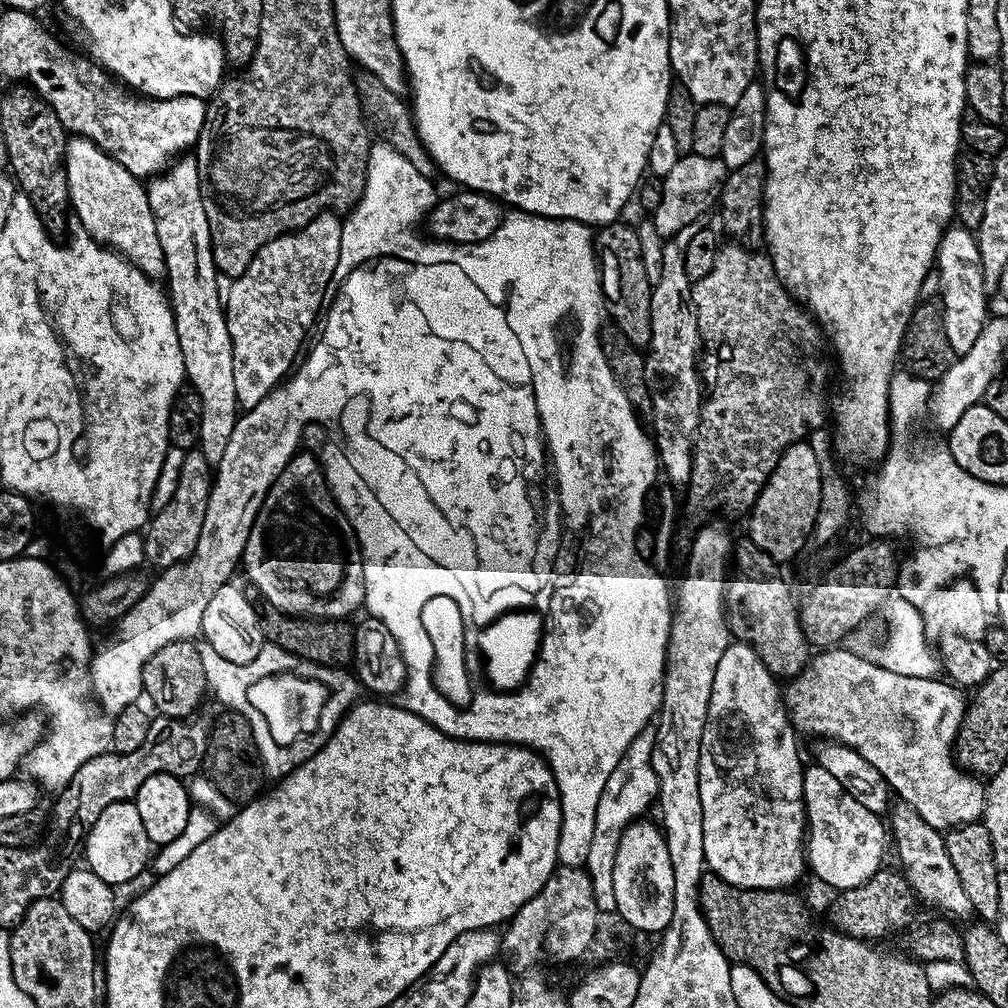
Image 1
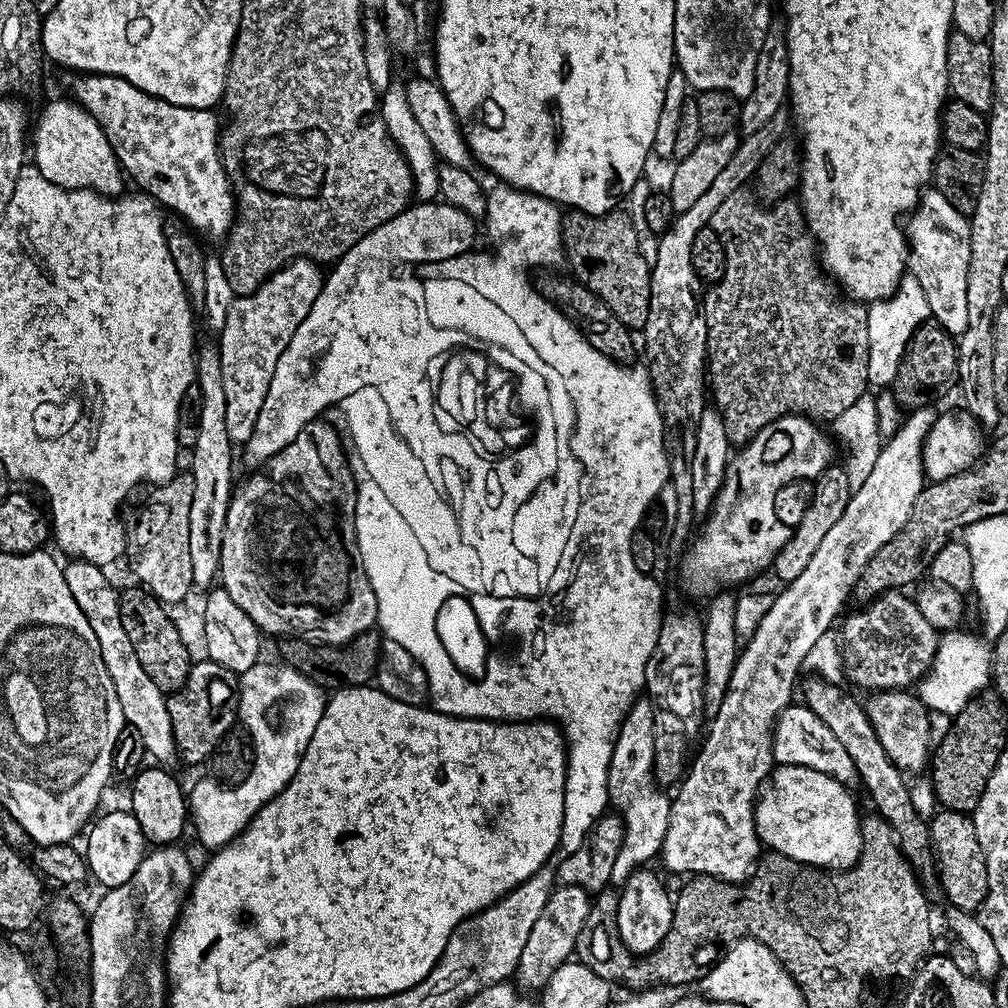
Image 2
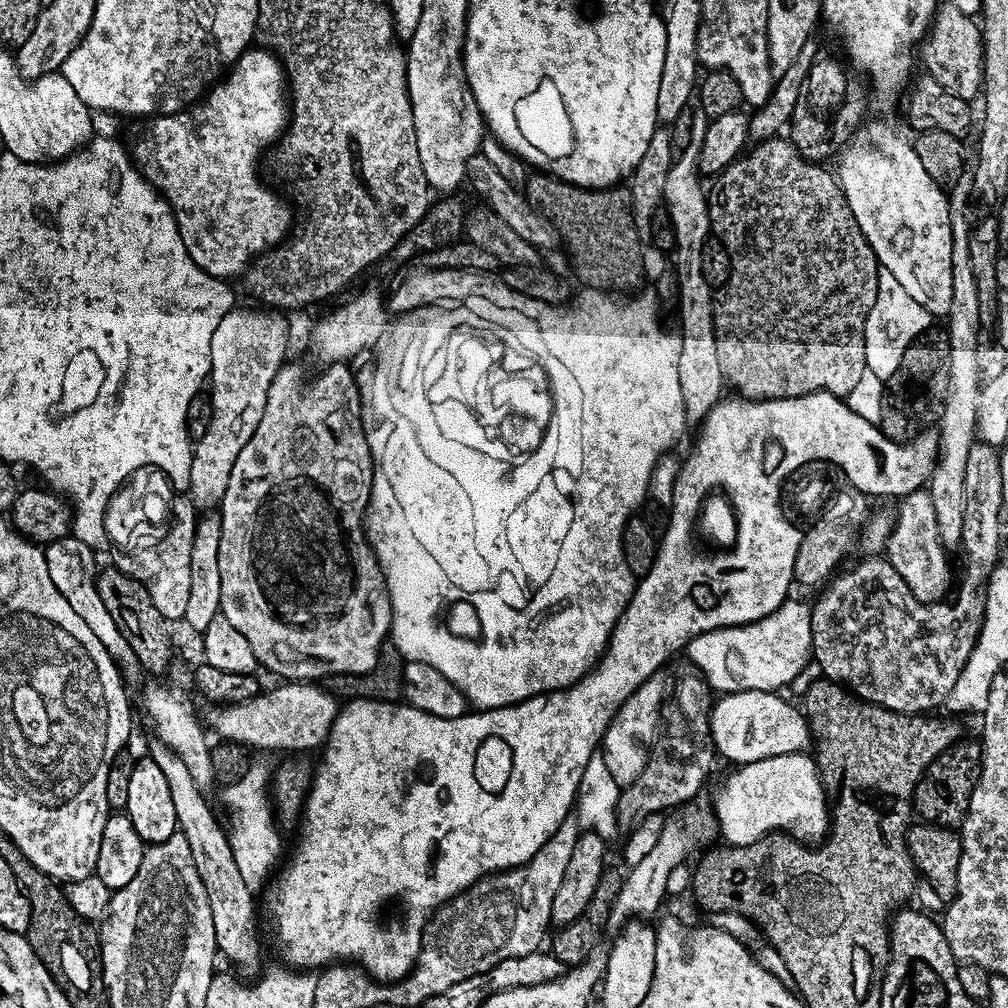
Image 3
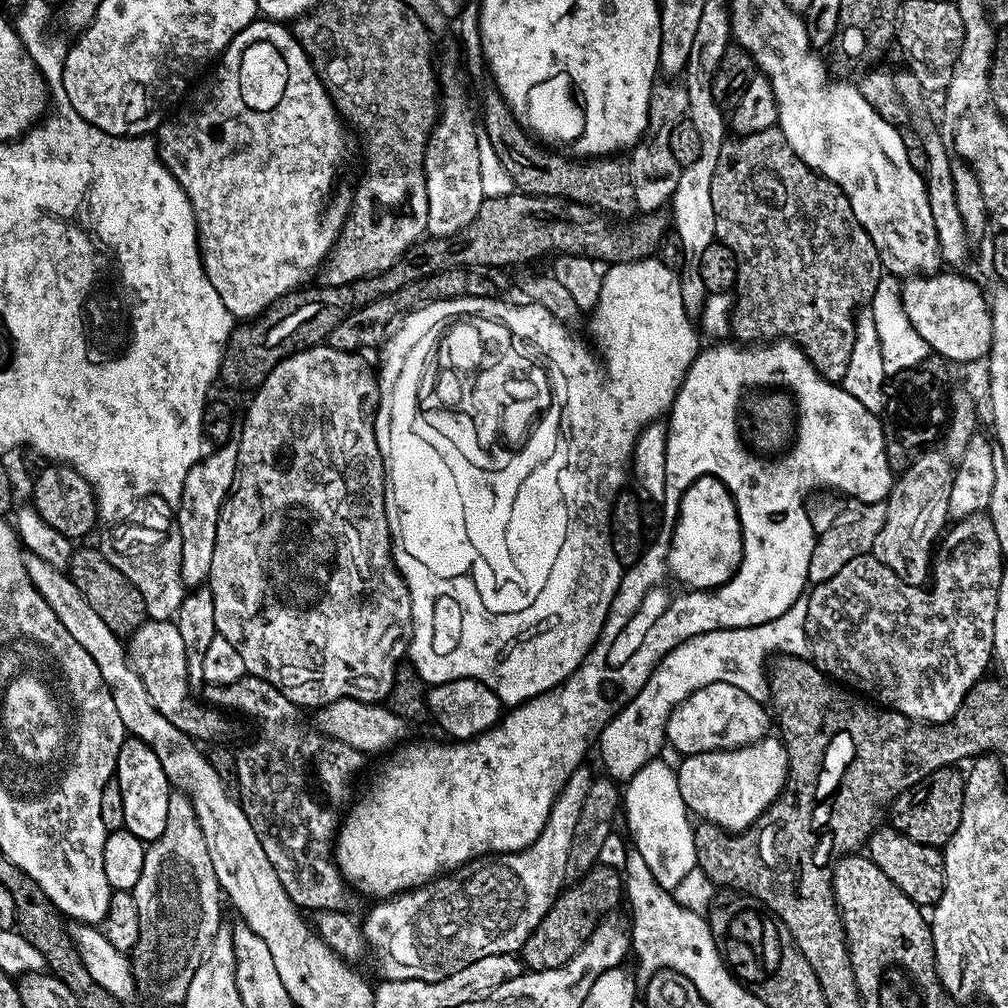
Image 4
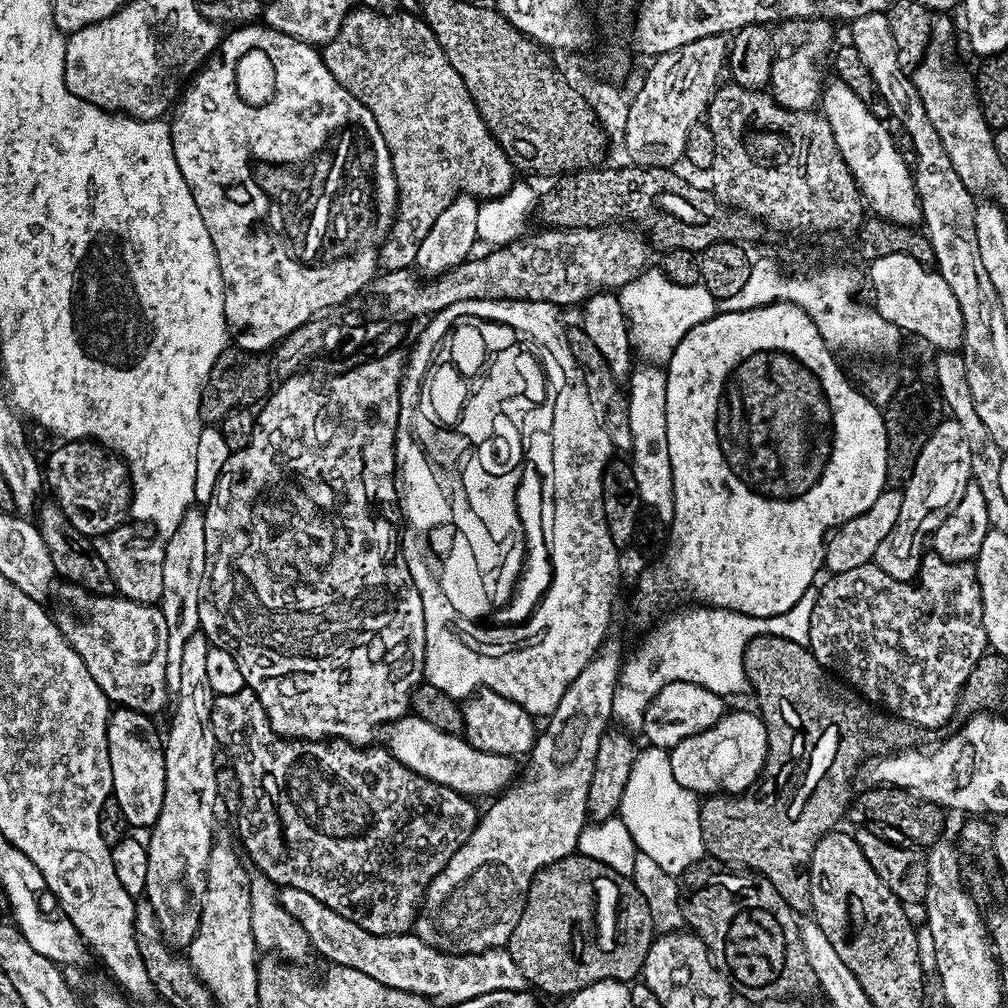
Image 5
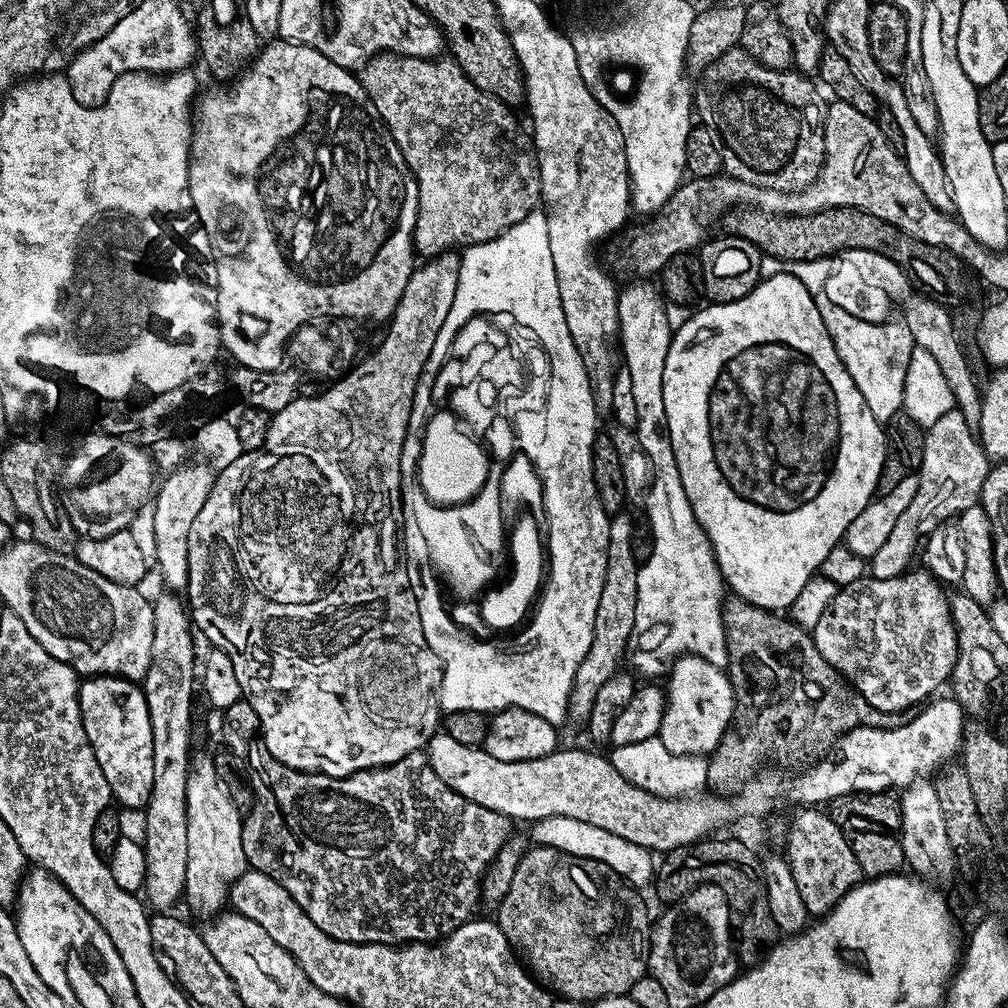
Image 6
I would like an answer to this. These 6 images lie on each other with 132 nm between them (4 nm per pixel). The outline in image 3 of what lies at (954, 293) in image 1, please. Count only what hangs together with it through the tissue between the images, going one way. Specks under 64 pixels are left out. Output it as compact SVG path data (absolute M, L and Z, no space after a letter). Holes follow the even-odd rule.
M884 124L867 125L868 140L861 144L852 142L839 153L840 165L834 175L844 193L844 200L860 227L866 242L874 250L881 269L889 271L906 296L924 307L932 318L947 317L953 293L952 273L952 223L948 209L949 197L945 189L922 170L915 147L903 144Z

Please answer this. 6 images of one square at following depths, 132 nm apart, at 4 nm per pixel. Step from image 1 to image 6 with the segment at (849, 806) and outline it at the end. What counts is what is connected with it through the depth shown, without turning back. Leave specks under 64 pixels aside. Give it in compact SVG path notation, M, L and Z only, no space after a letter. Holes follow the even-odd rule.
M677 656L670 665L667 680L664 717L658 733L662 746L666 746L670 754L679 756L704 756L715 752L732 722L736 705L727 671L706 662L701 656Z

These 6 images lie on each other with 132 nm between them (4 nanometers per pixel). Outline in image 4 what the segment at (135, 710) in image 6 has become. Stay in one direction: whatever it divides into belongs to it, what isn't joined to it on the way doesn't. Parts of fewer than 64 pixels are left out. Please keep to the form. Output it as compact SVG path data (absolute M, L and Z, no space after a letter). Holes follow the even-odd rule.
M129 735L118 750L114 778L122 790L124 828L139 840L151 842L166 830L166 806L170 806L170 783L154 750L136 736Z

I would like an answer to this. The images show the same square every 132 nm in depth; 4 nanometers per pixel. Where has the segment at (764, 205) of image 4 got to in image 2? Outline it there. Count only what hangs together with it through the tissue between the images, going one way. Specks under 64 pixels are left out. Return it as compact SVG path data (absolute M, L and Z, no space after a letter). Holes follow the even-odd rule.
M736 191L722 202L718 210L714 211L710 226L714 234L720 236L726 254L726 270L721 280L711 285L707 289L708 293L705 296L703 293L702 296L702 315L708 331L706 376L710 381L711 399L712 396L716 399L714 407L724 420L729 441L733 445L743 446L751 440L754 434L758 434L758 430L762 430L762 426L774 422L779 416L807 416L813 422L825 422L824 420L833 422L870 388L867 378L867 360L870 358L870 339L867 334L868 308L851 298L839 300L838 297L832 296L833 285L825 269L818 263L818 245L812 239L808 223L804 221L804 211L800 209L795 199L785 198L777 200L771 206L765 206L751 191Z

